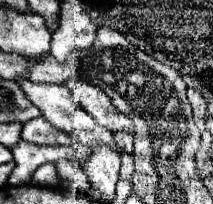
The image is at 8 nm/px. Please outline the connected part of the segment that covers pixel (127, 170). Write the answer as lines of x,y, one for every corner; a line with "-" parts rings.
122,151
122,153
120,153
120,157
122,157
120,177
122,177
122,179
130,179
130,177
134,175
134,159
132,159
132,155
130,155
130,153
126,153
126,151

